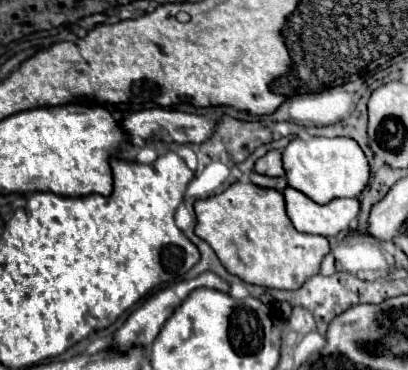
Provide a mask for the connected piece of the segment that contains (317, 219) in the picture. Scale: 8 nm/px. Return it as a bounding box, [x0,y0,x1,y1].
[284,188,360,238]

